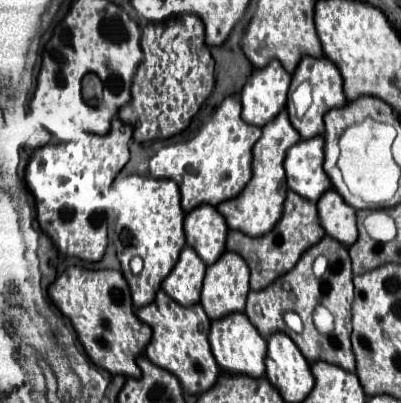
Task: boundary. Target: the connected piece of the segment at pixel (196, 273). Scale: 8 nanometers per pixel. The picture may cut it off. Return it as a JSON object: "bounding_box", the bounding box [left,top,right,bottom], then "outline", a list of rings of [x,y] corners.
{"bounding_box":[162,246,204,306],"outline":[[[186,246],[168,274],[168,278],[162,282],[162,290],[174,298],[182,306],[192,306],[200,302],[200,290],[204,280],[204,262],[198,258],[198,254]]]}

